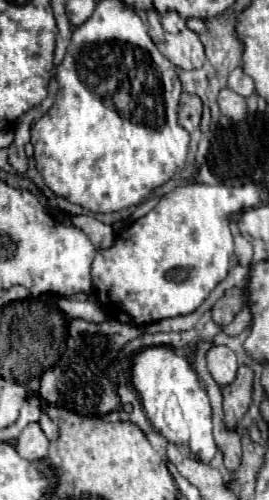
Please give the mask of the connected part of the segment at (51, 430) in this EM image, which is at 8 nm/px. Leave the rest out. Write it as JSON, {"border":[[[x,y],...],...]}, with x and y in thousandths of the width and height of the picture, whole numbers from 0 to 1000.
{"border":[[[152,826],[152,838],[145,838],[145,850],[160,854],[160,866],[175,870],[175,878],[182,882],[197,882],[197,878],[212,878],[212,854],[204,854],[204,846],[167,830],[167,826]]]}

